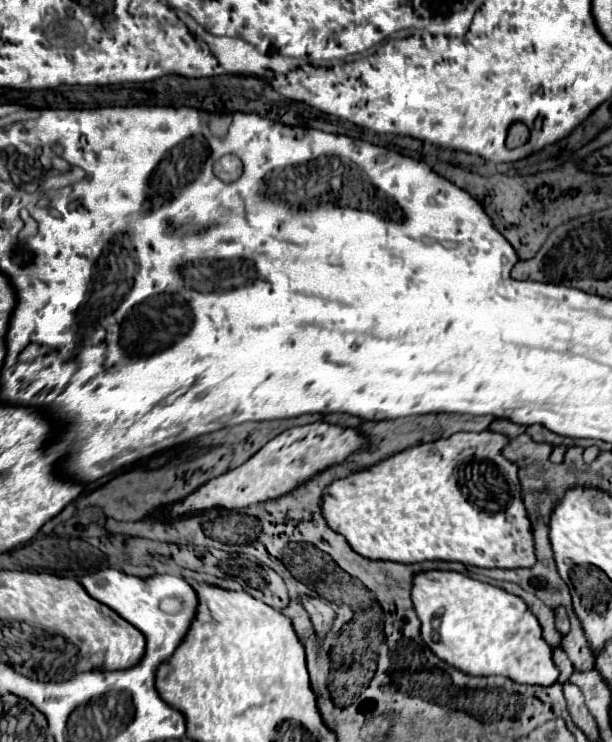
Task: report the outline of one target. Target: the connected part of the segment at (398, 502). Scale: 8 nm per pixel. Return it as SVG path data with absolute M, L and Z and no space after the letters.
M486 429L482 433L456 433L448 439L438 439L396 453L366 471L334 481L322 499L324 519L356 553L368 559L396 563L440 559L500 569L532 567L536 563L532 525L520 495L520 483L516 477L518 467L502 455L506 443L506 435Z

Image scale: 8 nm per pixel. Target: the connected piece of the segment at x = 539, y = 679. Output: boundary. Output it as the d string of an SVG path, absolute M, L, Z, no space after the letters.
M426 571L414 577L412 601L422 621L422 639L448 665L470 675L506 675L516 683L552 685L558 681L558 669L552 661L552 647L542 637L542 627L530 607L516 595L500 587L470 579L456 571Z

